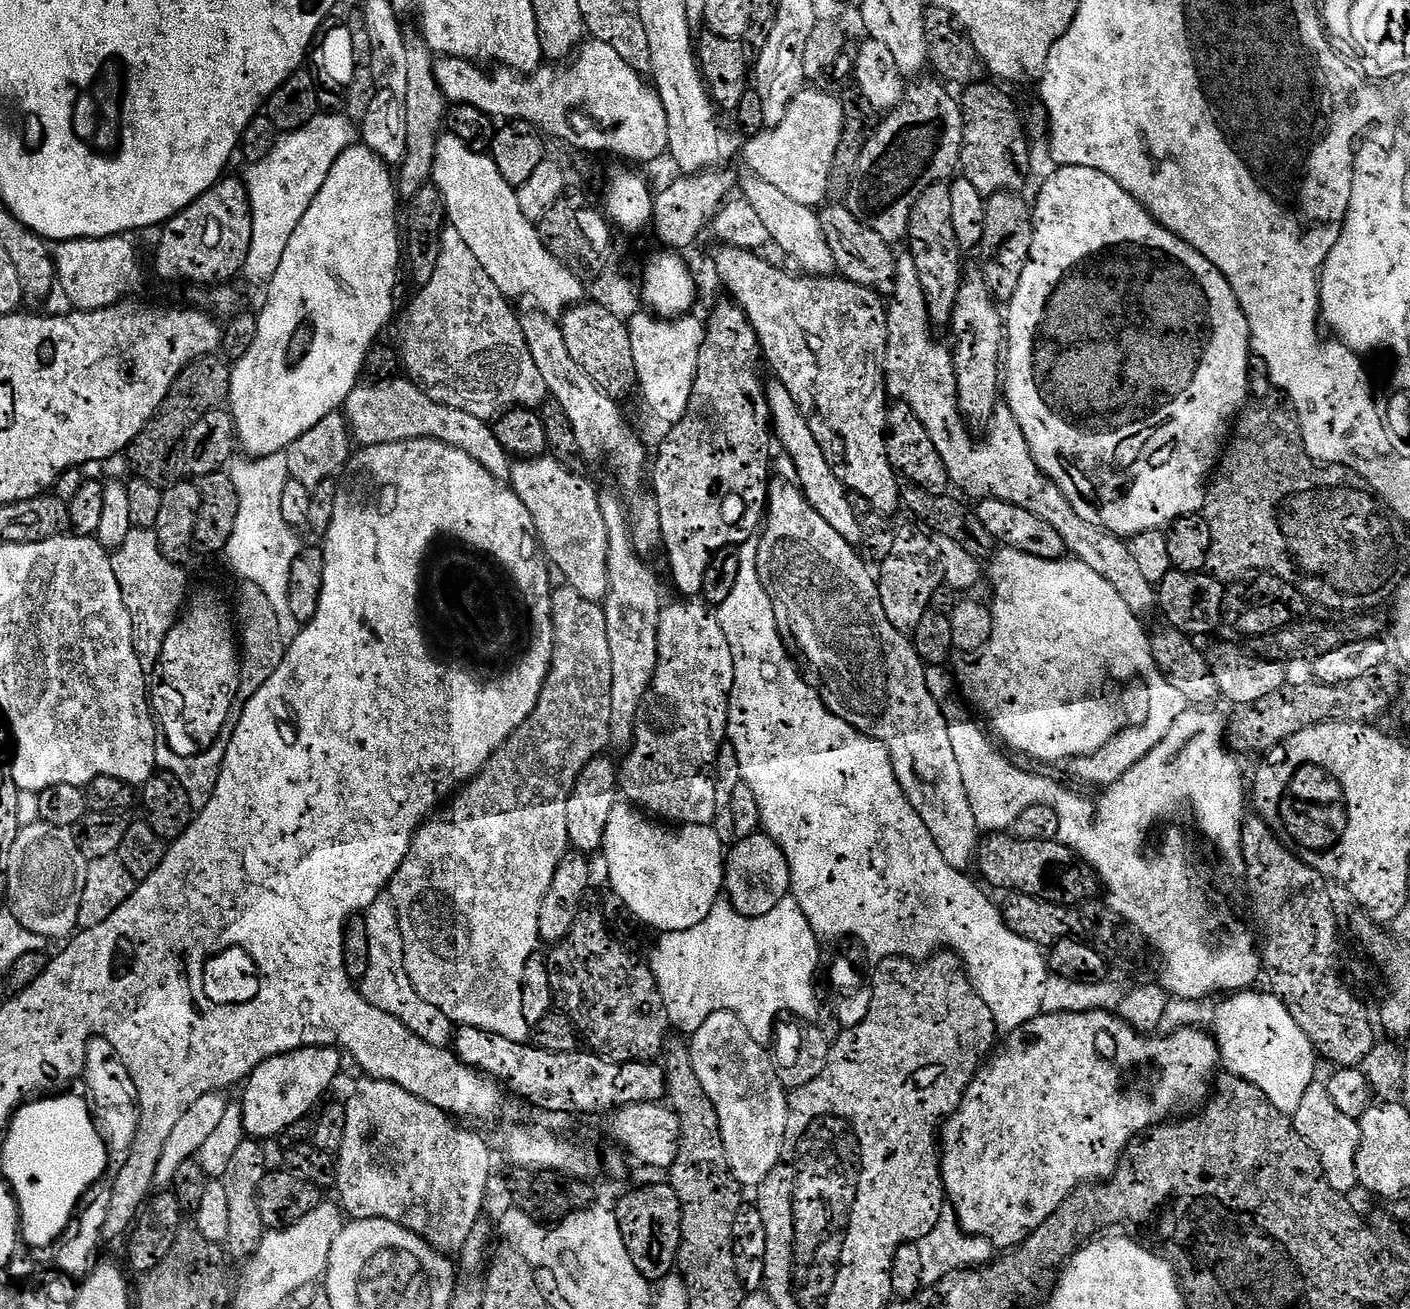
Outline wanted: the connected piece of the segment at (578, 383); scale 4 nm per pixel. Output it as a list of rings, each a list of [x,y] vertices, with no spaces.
[[[536,312],[528,315],[530,316],[525,315],[521,319],[523,336],[534,357],[534,364],[542,373],[542,380],[546,383],[551,399],[562,406],[570,420],[581,459],[587,465],[603,466],[605,474],[612,480],[600,492],[600,505],[604,521],[609,527],[609,535],[615,541],[624,540],[628,536],[630,525],[630,538],[640,555],[648,556],[658,552],[663,545],[661,520],[655,499],[645,488],[648,457],[646,458],[646,448],[641,438],[626,420],[621,410],[623,407],[598,390],[582,366],[570,357],[560,324],[555,319]]]

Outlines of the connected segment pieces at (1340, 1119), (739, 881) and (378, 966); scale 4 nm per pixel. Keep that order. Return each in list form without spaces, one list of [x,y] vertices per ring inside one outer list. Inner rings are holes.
[[[1313,1082],[1306,1094],[1302,1094],[1302,1102],[1298,1102],[1298,1110],[1294,1114],[1294,1131],[1316,1151],[1324,1180],[1335,1192],[1347,1194],[1357,1191],[1356,1155],[1360,1145],[1360,1122],[1346,1117],[1334,1106],[1324,1082]]]
[[[767,834],[759,835],[748,836],[740,841],[737,839],[727,853],[724,866],[723,891],[732,907],[743,916],[764,916],[774,910],[782,897],[789,895],[792,887],[790,870],[782,850]]]
[[[386,898],[376,900],[365,909],[362,919],[366,936],[366,962],[362,980],[358,982],[361,1001],[371,1009],[382,1010],[397,1018],[420,1041],[432,1047],[447,1047],[454,1038],[454,1025],[439,1008],[431,1006],[414,990],[406,974],[403,934],[391,901]]]

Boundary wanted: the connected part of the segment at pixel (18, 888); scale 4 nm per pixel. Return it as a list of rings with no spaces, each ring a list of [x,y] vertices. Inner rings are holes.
[[[35,822],[36,824],[25,823],[21,827],[20,832],[14,838],[16,842],[15,851],[11,854],[11,877],[9,880],[9,892],[8,897],[11,898],[12,904],[15,907],[16,916],[20,917],[20,920],[24,921],[27,925],[27,929],[35,929],[36,932],[53,933],[54,941],[60,942],[65,938],[71,937],[73,933],[77,931],[78,925],[76,919],[78,918],[78,906],[82,902],[82,890],[86,886],[86,870],[88,869],[88,860],[82,854],[82,850],[78,846],[76,841],[75,831],[71,828],[63,828],[62,826],[50,826],[43,822]]]

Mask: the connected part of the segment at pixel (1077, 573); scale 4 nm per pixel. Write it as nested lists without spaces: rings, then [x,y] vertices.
[[[1004,546],[991,557],[990,563],[992,563],[993,600],[990,601],[990,609],[993,618],[993,634],[983,651],[975,657],[976,665],[966,669],[962,674],[959,673],[958,688],[963,699],[972,704],[974,702],[978,707],[988,711],[993,726],[1004,735],[1004,740],[1010,747],[1017,748],[1020,752],[1029,752],[1030,755],[1037,756],[1040,760],[1053,762],[1058,759],[1066,760],[1096,752],[1128,726],[1124,723],[1124,712],[1120,712],[1120,708],[1116,708],[1116,692],[1108,692],[1108,680],[1112,680],[1112,668],[1108,668],[1108,664],[1116,664],[1116,660],[1120,660],[1120,656],[1132,656],[1132,660],[1144,660],[1144,664],[1156,663],[1152,656],[1150,636],[1144,633],[1144,628],[1140,625],[1141,617],[1131,612],[1130,607],[1122,602],[1121,595],[1102,578],[1102,574],[1096,574],[1090,566],[1086,566],[1077,558],[1043,560]]]

